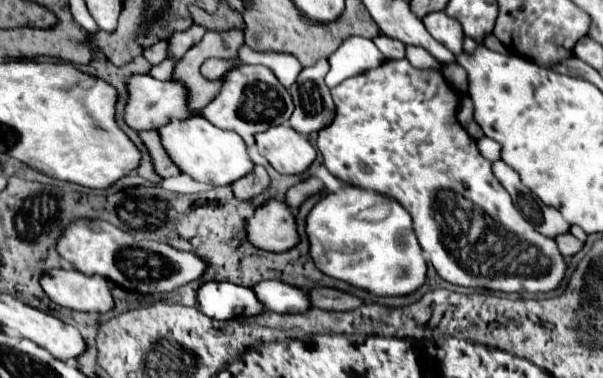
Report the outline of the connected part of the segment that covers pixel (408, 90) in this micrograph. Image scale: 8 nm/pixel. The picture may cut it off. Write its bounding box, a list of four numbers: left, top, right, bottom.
[317,59,565,293]

